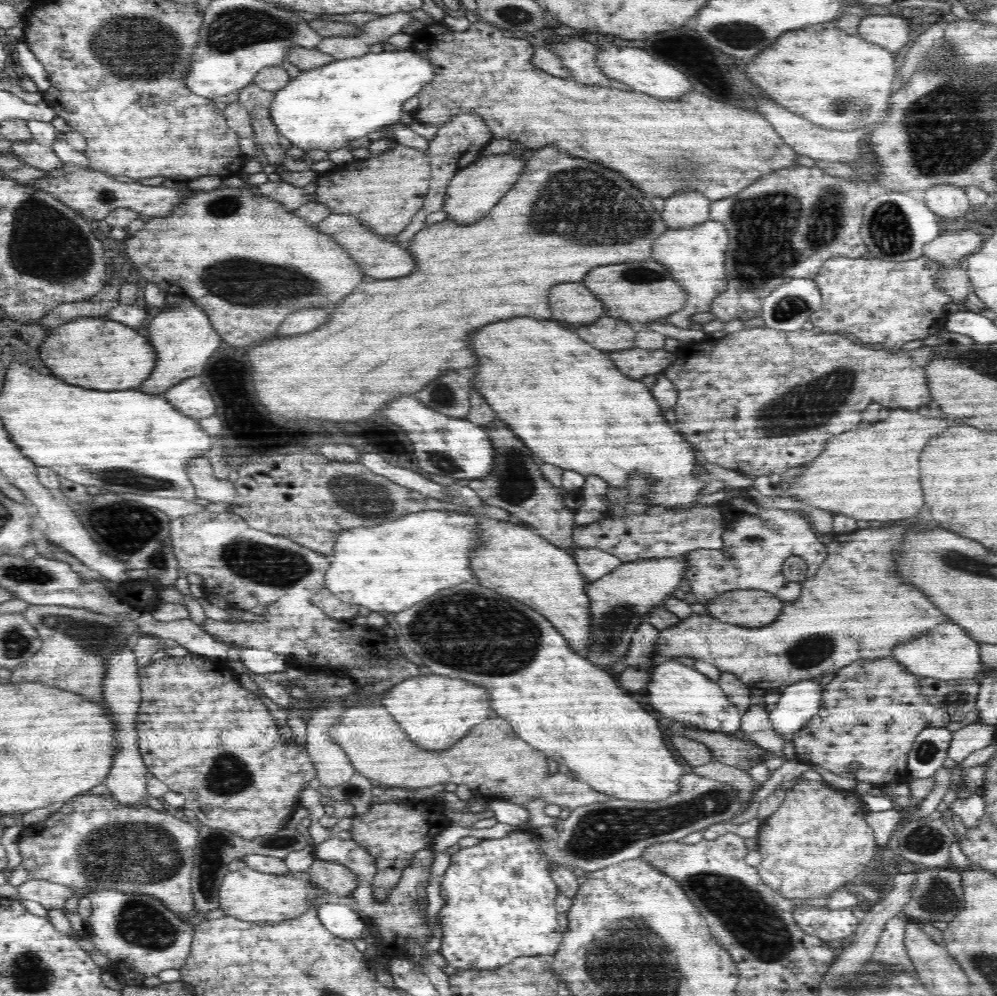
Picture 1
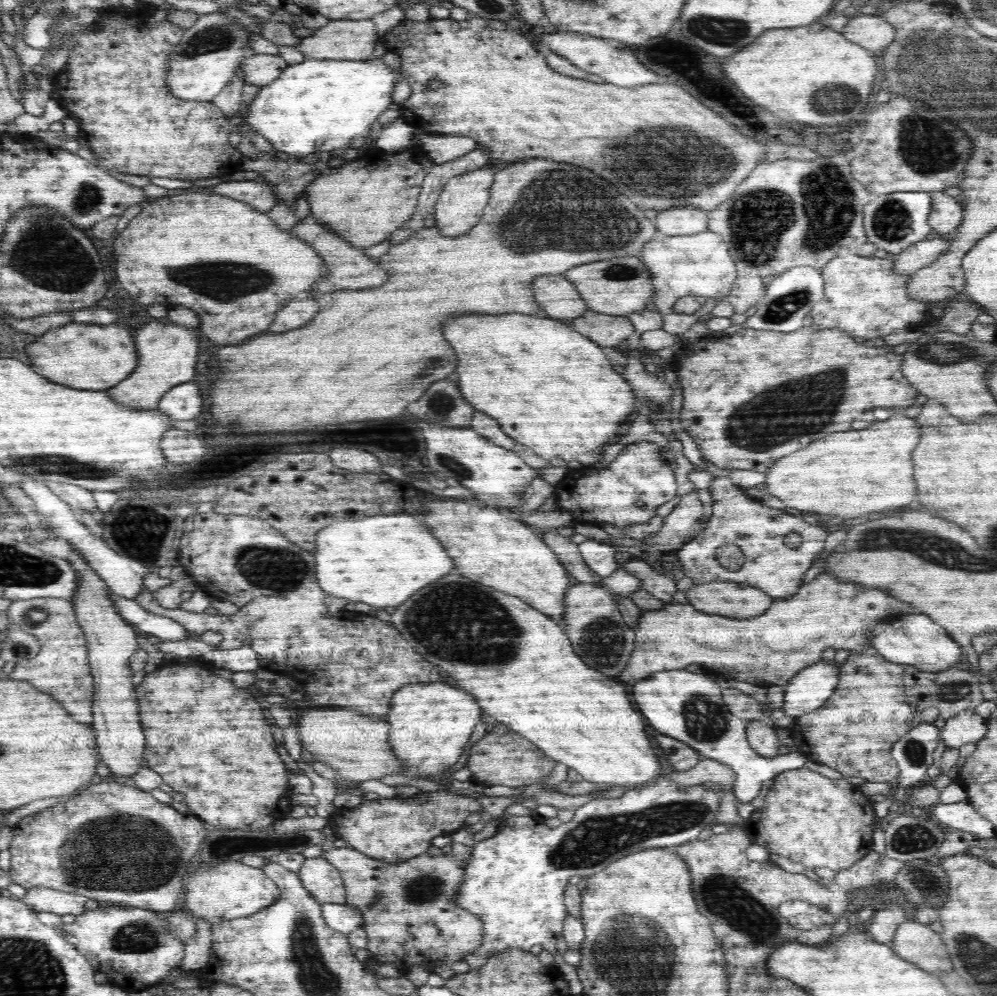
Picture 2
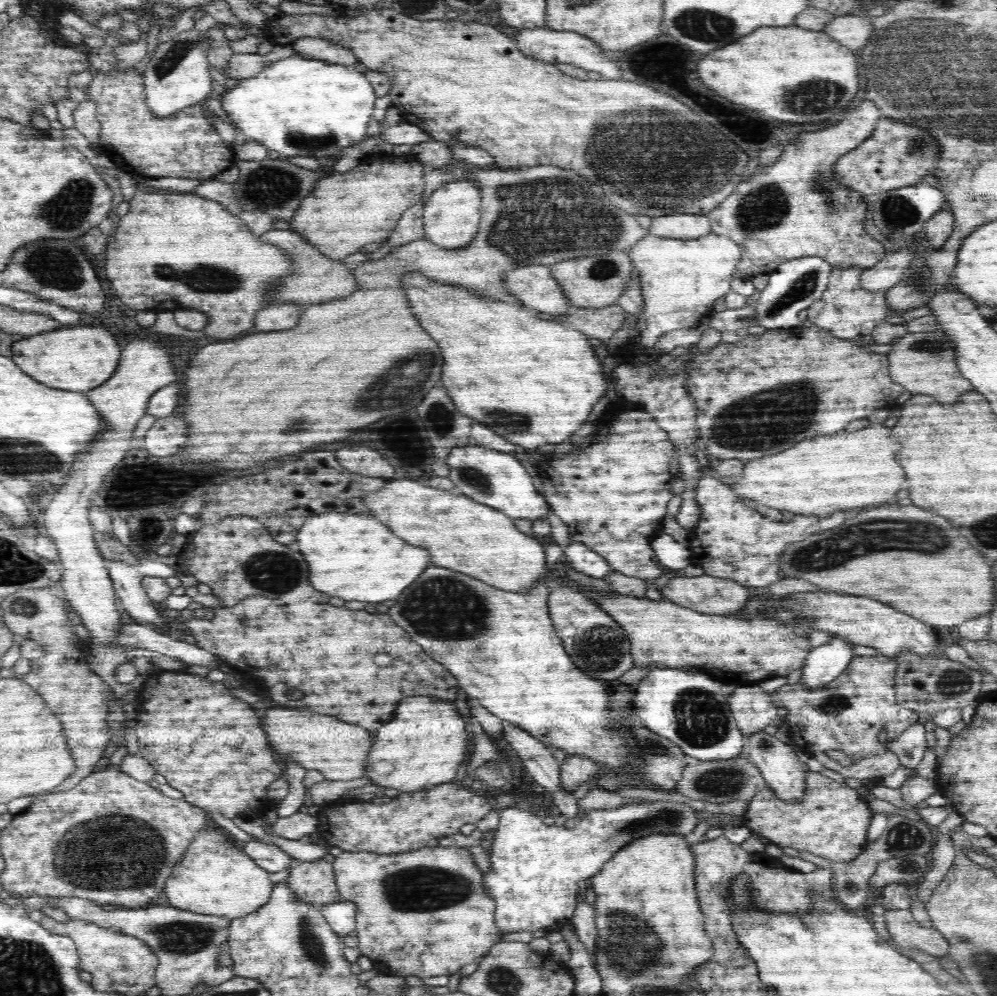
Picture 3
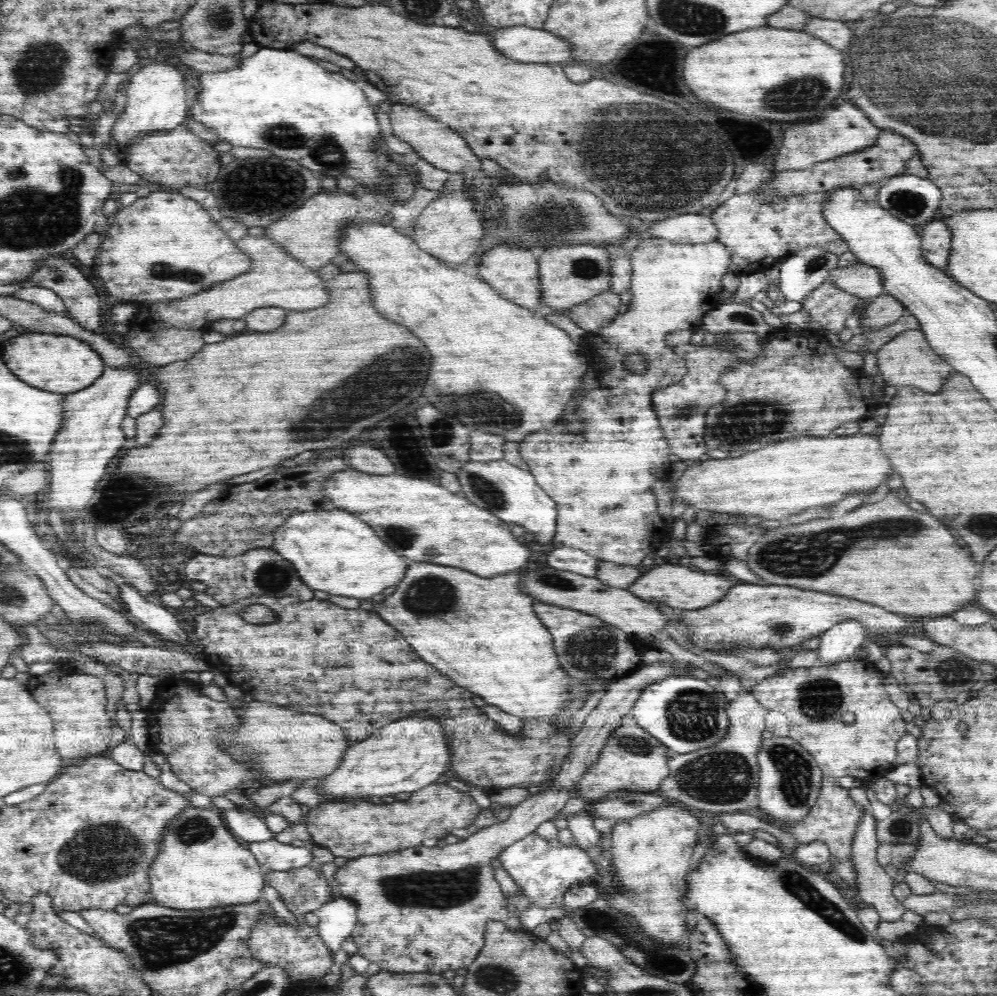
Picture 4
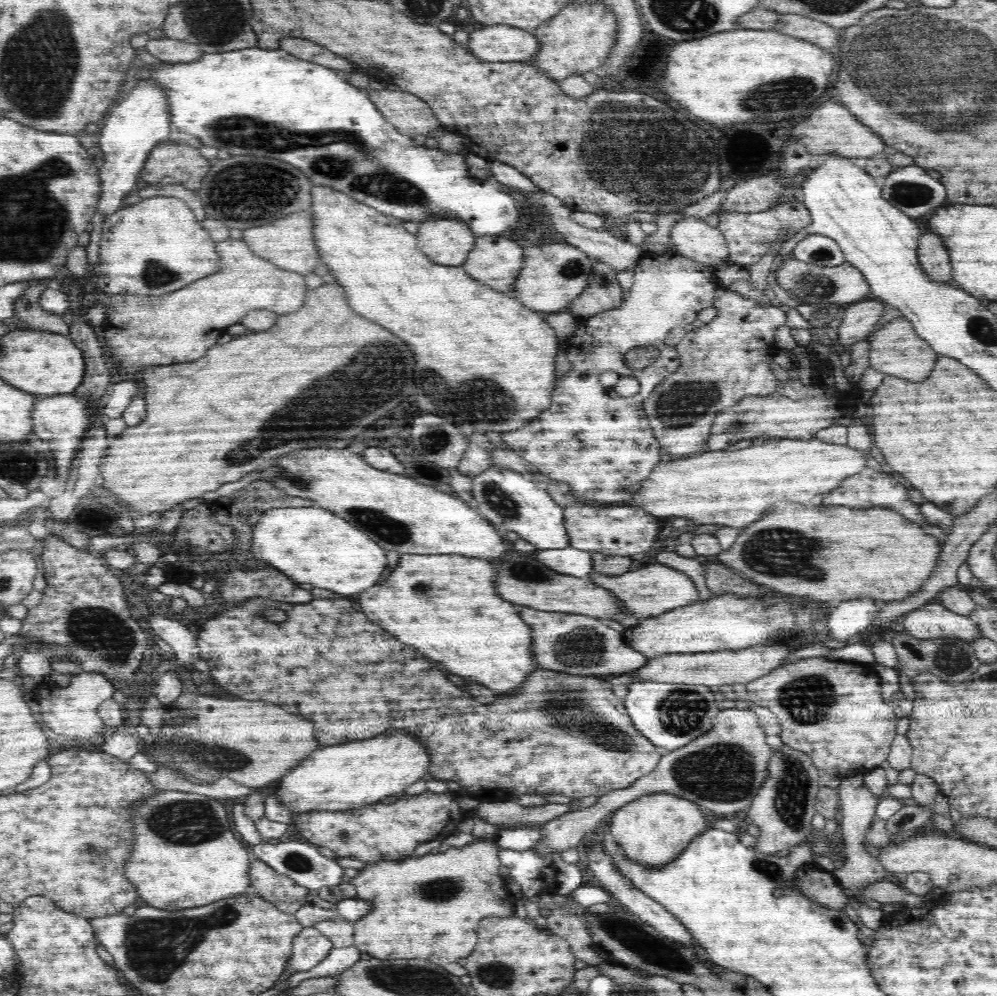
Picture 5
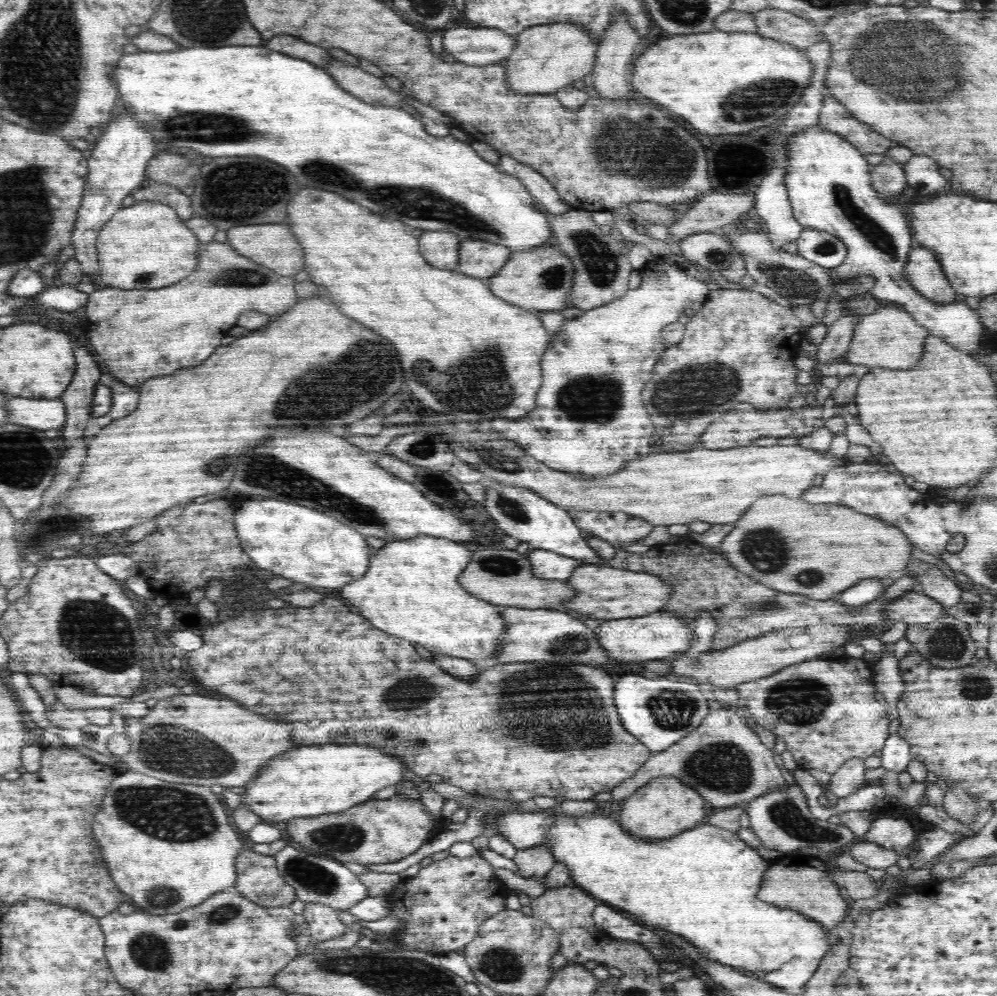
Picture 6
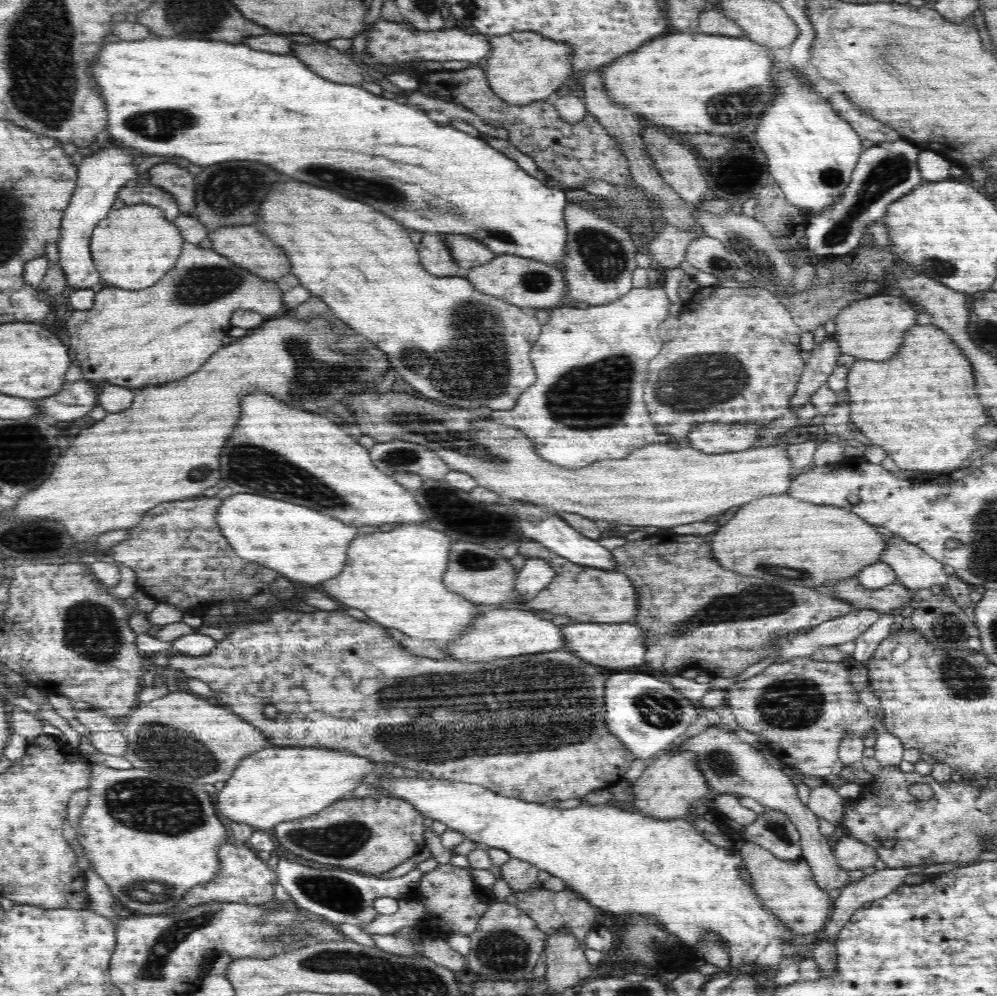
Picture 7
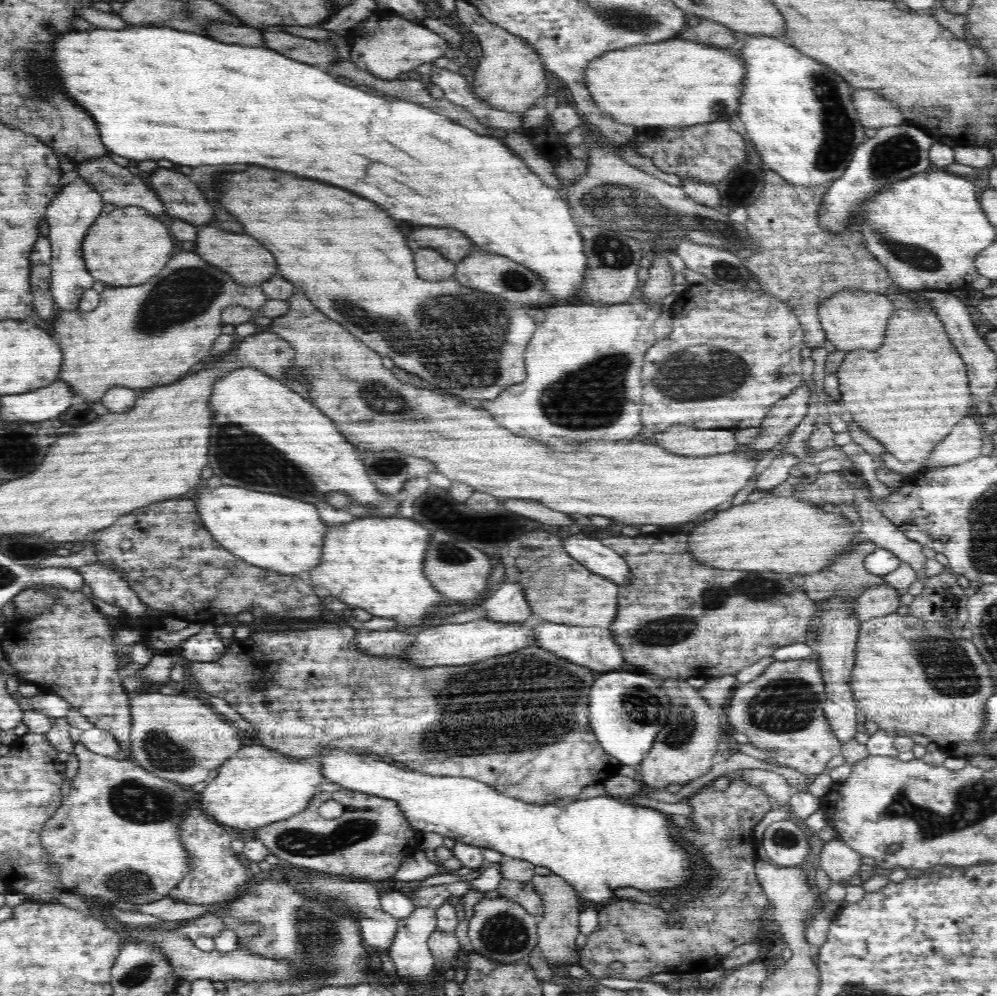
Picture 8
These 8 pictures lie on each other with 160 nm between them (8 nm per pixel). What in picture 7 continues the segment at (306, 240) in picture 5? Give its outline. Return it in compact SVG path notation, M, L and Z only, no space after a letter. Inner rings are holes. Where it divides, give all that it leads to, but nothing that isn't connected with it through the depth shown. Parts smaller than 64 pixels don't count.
M230 226L230 228L220 228L209 232L208 238L214 246L212 249L218 254L232 260L238 265L254 275L270 281L278 281L282 276L290 274L290 260L284 254L282 248L278 248L266 234L262 234L254 226Z

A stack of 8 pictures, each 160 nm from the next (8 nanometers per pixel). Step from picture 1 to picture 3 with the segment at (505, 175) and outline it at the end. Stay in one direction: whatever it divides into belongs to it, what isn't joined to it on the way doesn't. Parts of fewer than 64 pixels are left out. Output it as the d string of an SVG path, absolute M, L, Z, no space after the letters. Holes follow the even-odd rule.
M467 177L450 181L439 186L425 202L422 214L424 237L440 248L456 250L476 238L481 218L480 187Z

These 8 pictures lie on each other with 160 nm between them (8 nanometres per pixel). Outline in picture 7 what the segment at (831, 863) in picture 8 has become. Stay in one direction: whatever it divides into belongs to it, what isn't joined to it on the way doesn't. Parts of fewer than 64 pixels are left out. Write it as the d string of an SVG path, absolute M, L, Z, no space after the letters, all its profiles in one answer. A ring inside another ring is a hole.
M843 837L833 848L837 864L844 870L855 871L875 866L879 859L874 848L864 845L856 838Z

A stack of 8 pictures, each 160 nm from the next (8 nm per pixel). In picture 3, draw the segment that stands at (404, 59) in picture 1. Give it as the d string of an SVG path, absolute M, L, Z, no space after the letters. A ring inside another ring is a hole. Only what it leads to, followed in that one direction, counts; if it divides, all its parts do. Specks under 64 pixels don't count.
M297 54L270 64L256 76L242 78L236 86L217 96L227 112L230 124L234 124L247 140L261 142L273 156L314 156L320 162L327 156L339 158L342 148L364 140L372 131L372 112L377 98L372 84L366 78L366 72L360 72L354 66L304 59Z

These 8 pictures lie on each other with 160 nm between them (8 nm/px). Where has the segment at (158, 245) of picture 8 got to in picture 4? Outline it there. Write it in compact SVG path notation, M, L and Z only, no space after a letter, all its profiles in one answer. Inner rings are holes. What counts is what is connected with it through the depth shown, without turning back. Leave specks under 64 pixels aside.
M153 190L132 206L120 206L103 235L97 271L109 294L122 302L186 298L252 268L250 255L234 245L210 214L175 190Z

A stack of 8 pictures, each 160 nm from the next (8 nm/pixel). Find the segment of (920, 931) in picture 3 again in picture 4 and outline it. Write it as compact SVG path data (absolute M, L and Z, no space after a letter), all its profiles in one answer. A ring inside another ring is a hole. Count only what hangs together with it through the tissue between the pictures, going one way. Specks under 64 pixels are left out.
M866 807L861 808L865 808L865 814L862 816L858 831L852 842L852 850L850 850L850 860L853 861L854 870L857 873L854 893L858 894L863 902L872 904L882 921L897 922L907 910L893 893L895 885L893 878L886 874L884 868L880 867L880 863L877 860L879 843L876 828L878 828L878 822L874 819L870 809L866 810Z

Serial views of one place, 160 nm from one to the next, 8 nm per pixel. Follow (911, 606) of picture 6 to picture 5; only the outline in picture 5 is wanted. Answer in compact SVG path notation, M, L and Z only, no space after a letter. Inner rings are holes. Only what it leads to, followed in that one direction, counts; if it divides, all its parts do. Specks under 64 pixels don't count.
M937 601L929 602L918 610L906 613L902 622L903 626L900 630L924 640L953 636L972 643L981 635L978 625L970 617L950 612Z

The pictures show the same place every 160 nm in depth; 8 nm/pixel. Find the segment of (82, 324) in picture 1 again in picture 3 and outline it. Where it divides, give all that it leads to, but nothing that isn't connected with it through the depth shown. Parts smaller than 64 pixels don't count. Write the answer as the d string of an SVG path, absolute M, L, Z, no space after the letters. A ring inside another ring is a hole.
M74 326L22 338L11 352L16 365L34 380L58 390L89 392L105 384L116 372L122 348L106 328Z

